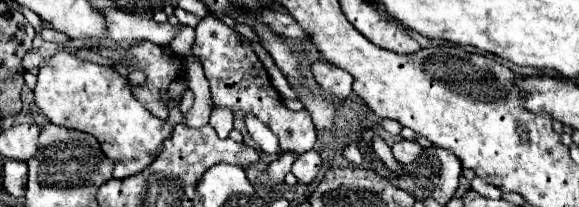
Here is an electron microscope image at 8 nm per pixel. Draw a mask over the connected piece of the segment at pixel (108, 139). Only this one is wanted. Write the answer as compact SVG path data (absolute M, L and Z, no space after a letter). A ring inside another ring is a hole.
M66 50L54 54L40 68L34 100L52 124L92 134L100 142L104 154L116 162L114 178L128 178L148 168L158 156L162 140L172 136L174 130L170 120L160 120L142 106L132 94L128 80L114 68L78 60Z

